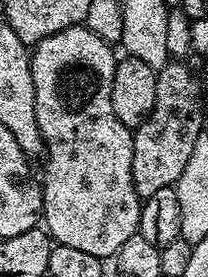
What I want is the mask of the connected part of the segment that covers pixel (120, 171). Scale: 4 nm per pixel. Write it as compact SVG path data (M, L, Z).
M84 24L73 25L69 29L59 31L31 49L31 79L35 79L35 119L39 119L39 131L43 142L43 158L45 157L45 181L41 185L41 204L43 206L43 225L50 238L58 245L76 247L78 251L87 251L87 255L95 255L102 259L112 258L131 239L131 235L139 232L137 224L141 218L142 197L135 191L131 159L133 158L133 134L130 126L119 123L115 115L115 107L111 107L111 83L115 79L115 67L119 60L118 54L113 54L114 46L108 41L99 39Z

